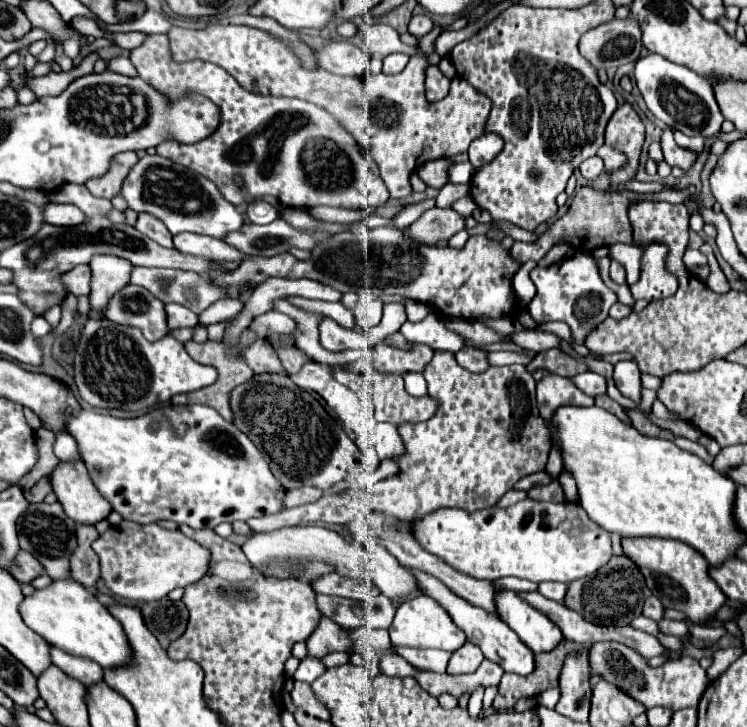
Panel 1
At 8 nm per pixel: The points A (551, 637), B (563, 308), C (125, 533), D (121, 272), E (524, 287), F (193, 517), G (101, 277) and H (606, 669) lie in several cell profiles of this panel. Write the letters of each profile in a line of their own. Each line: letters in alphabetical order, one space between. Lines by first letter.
A
B
C
D G
E
F
H

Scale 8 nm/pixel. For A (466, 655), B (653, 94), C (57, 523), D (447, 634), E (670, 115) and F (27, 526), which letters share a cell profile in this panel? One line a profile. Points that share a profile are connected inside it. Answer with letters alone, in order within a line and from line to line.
A
B E
C F
D

